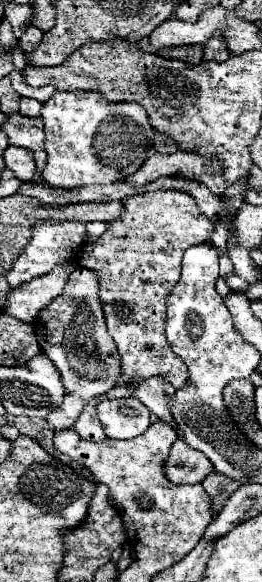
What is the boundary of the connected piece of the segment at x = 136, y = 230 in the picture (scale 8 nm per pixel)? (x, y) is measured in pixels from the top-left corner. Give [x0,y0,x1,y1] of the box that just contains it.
[80,189,214,389]

